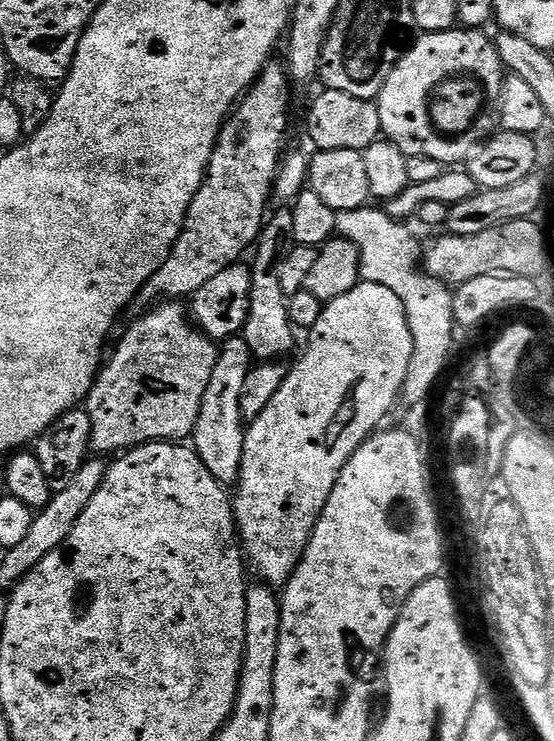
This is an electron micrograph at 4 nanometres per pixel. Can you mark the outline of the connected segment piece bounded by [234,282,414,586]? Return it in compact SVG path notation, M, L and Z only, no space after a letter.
M361 282L354 286L354 290L350 290L346 294L342 294L338 298L334 298L333 300L327 301L324 304L324 313L320 315L318 318L318 322L316 325L310 329L307 333L308 336L308 345L304 348L304 353L300 356L300 361L297 362L293 368L289 367L287 369L286 375L284 377L283 382L280 384L280 388L274 394L274 398L270 398L270 402L266 406L266 410L262 410L262 414L258 414L255 420L251 421L247 425L246 431L244 433L244 453L242 454L242 466L240 467L240 479L238 481L238 487L235 489L237 492L234 492L234 511L236 514L236 526L238 529L238 535L240 537L240 543L242 545L242 551L246 557L247 563L249 565L252 564L256 567L256 572L261 581L266 584L271 584L273 586L283 586L287 584L288 579L292 577L292 572L295 570L300 564L300 557L304 555L304 548L308 544L308 539L312 536L312 531L316 528L316 521L320 519L320 515L322 514L322 510L326 506L326 502L330 498L330 494L334 490L334 486L338 482L338 478L340 477L340 471L344 469L346 466L346 462L353 456L356 451L360 449L360 445L364 443L365 440L368 439L369 436L372 435L373 432L377 431L381 427L380 419L383 418L384 415L387 414L388 411L391 410L392 407L395 406L396 400L398 404L398 397L401 395L404 379L408 376L408 371L410 370L410 358L414 354L414 338L410 334L410 322L406 318L406 310L402 306L402 302L398 298L398 294L394 294L394 290L390 290L386 286L382 286L381 284L369 284L367 282Z

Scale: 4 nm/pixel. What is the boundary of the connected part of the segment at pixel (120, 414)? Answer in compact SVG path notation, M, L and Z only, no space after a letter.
M160 302L155 305L157 308L153 312L138 317L129 326L128 333L121 338L116 353L109 360L107 357L106 363L97 371L86 397L86 411L92 423L90 444L95 451L97 448L100 452L119 453L145 442L180 442L191 437L196 429L202 394L206 390L218 348L199 328L190 323L185 305L183 308L180 304L183 303Z

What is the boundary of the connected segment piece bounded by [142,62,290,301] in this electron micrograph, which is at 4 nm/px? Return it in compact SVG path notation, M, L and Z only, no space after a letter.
M276 62L269 63L261 72L260 79L239 101L234 114L229 115L216 139L202 186L184 216L182 230L160 269L144 284L143 298L155 301L157 298L191 297L192 293L197 292L210 278L214 278L214 274L237 263L243 257L240 255L247 248L249 251L260 239L260 230L266 223L264 207L268 204L268 194L270 196L273 193L274 181L280 170L282 153L285 151L283 148L284 135L288 132L288 88L290 89L290 80L285 69L281 65L279 68Z

